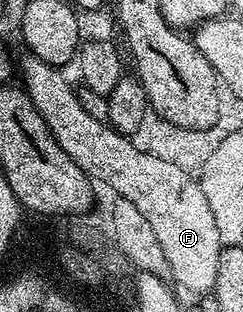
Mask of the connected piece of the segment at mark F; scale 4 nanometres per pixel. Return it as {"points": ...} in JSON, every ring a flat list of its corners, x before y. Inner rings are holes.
{"points":[[24,58,21,62,22,89,33,100,37,112,41,112,60,148,73,159,77,168,86,172,88,178,96,183,104,182,112,190,112,195,129,200,145,215,161,243,165,260,169,260,176,287,184,286,193,294,191,296,210,295,215,289,217,264,225,244,217,232,217,220,213,220,213,211,205,200,198,177,141,152,133,146,130,137,119,134,102,117,94,118,79,103,62,69,45,64,40,58]]}

